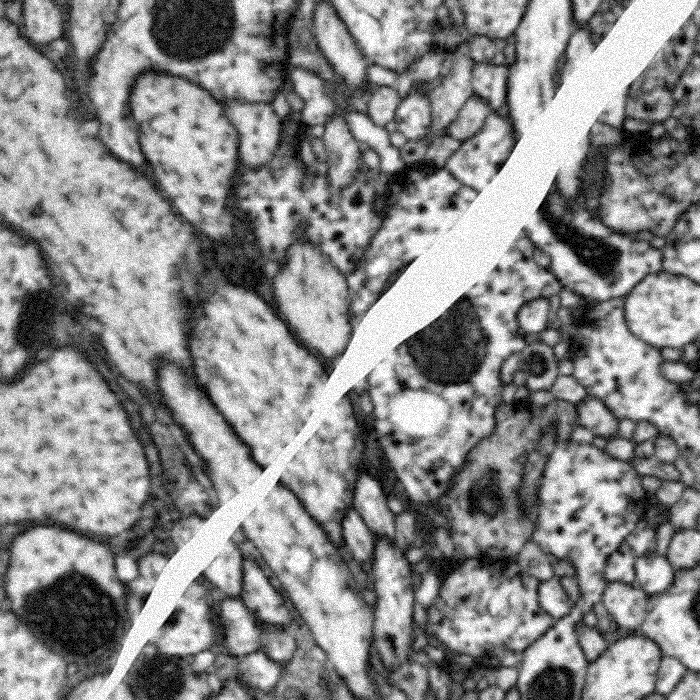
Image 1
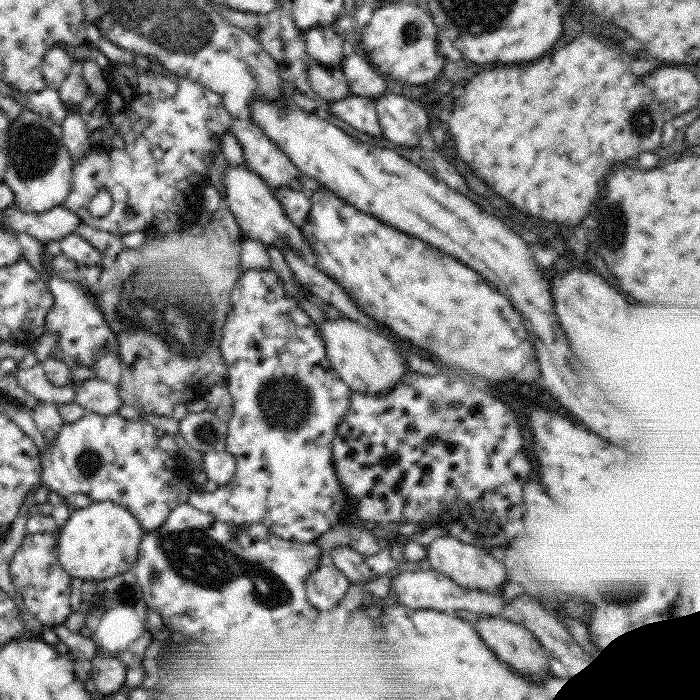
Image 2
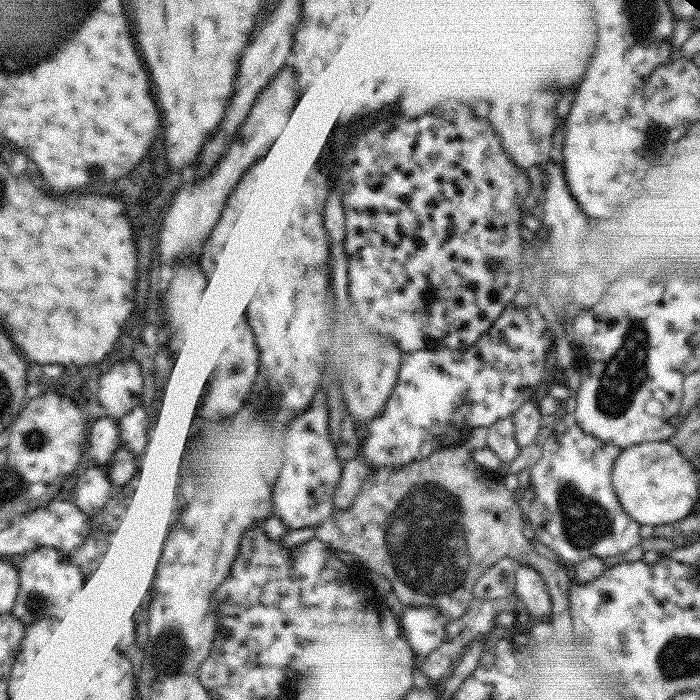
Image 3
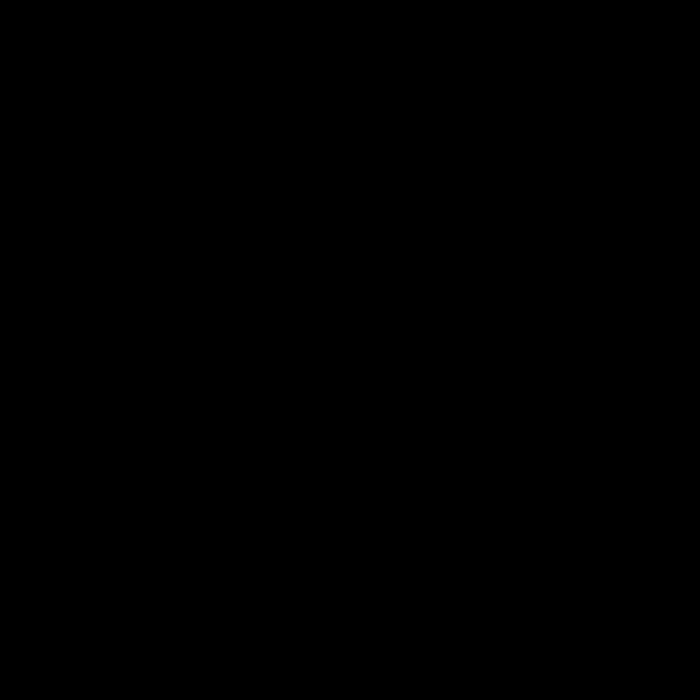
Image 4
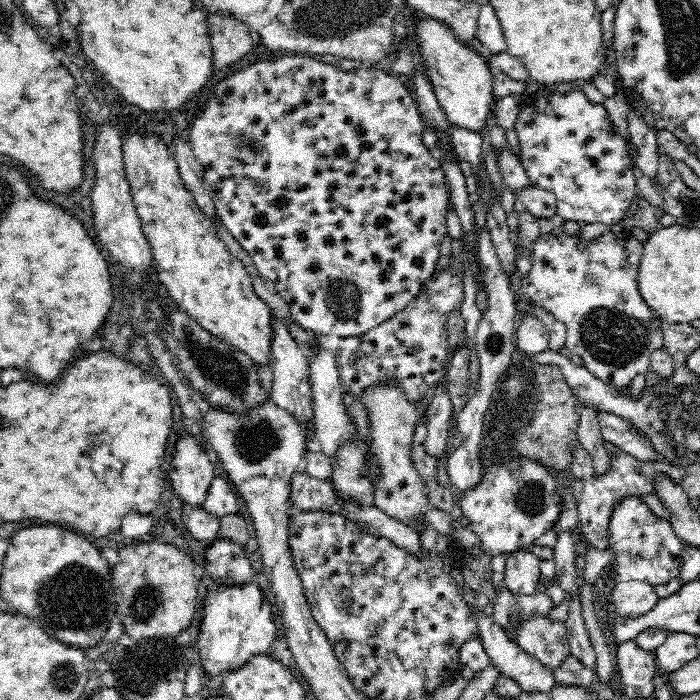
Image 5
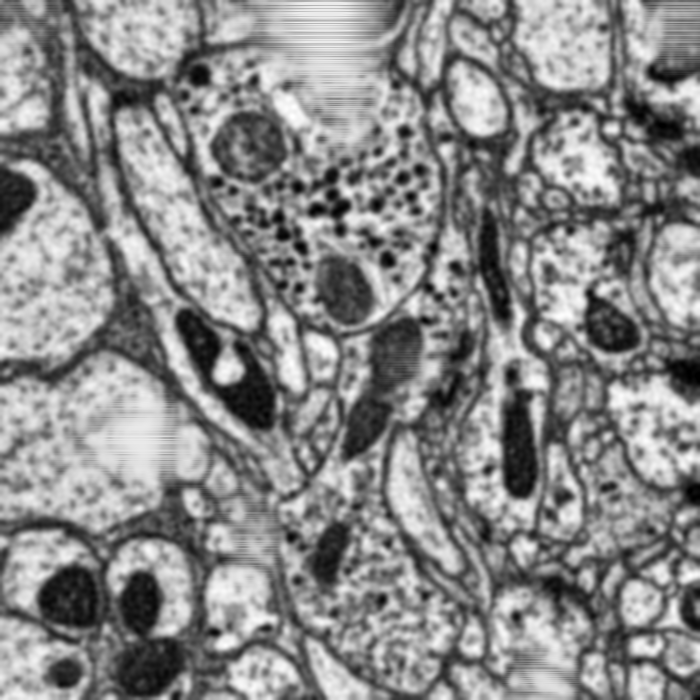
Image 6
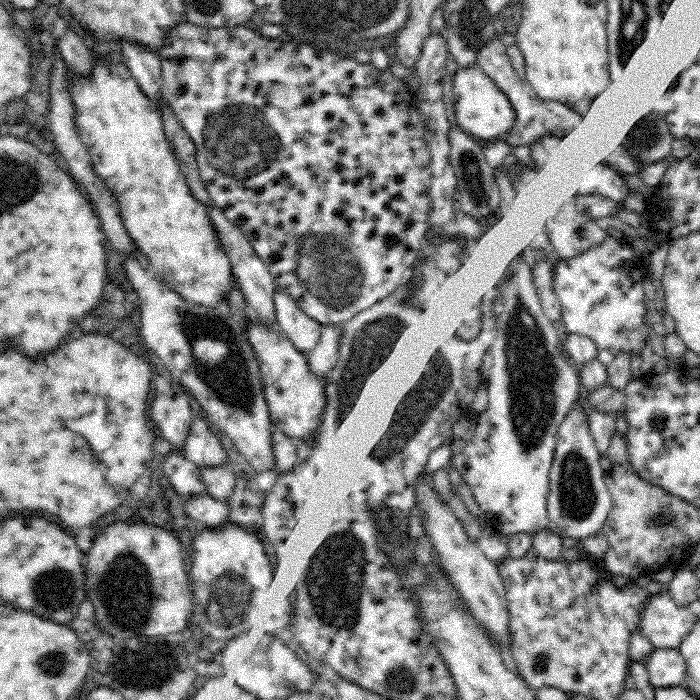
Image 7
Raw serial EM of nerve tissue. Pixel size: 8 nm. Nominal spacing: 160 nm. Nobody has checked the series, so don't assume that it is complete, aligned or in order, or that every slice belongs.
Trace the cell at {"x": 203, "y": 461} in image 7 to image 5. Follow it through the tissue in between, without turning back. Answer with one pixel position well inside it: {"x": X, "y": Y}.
{"x": 222, "y": 501}

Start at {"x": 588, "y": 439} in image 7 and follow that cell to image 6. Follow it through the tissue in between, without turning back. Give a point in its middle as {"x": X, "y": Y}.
{"x": 562, "y": 516}

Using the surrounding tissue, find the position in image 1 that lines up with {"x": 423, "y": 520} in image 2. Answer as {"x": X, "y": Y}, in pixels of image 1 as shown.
{"x": 349, "y": 155}

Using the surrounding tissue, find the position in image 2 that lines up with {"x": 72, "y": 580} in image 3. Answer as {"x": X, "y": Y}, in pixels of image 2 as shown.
{"x": 261, "y": 10}

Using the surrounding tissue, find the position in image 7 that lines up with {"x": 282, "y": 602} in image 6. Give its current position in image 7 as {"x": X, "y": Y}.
{"x": 288, "y": 606}

